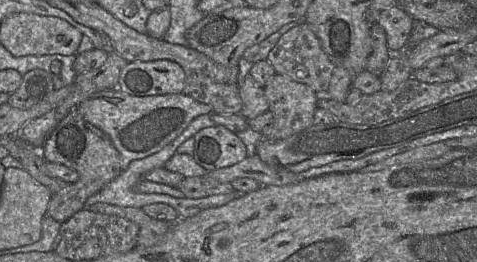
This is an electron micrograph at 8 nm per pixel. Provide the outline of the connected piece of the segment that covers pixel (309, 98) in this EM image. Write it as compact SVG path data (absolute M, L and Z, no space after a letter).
M274 74L263 90L274 117L273 130L263 139L282 140L314 125L319 94L311 87L287 76Z

